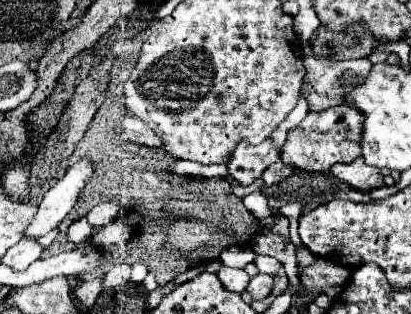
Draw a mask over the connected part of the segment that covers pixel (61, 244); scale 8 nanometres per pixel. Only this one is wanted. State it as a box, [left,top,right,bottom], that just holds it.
[43,218,73,256]

